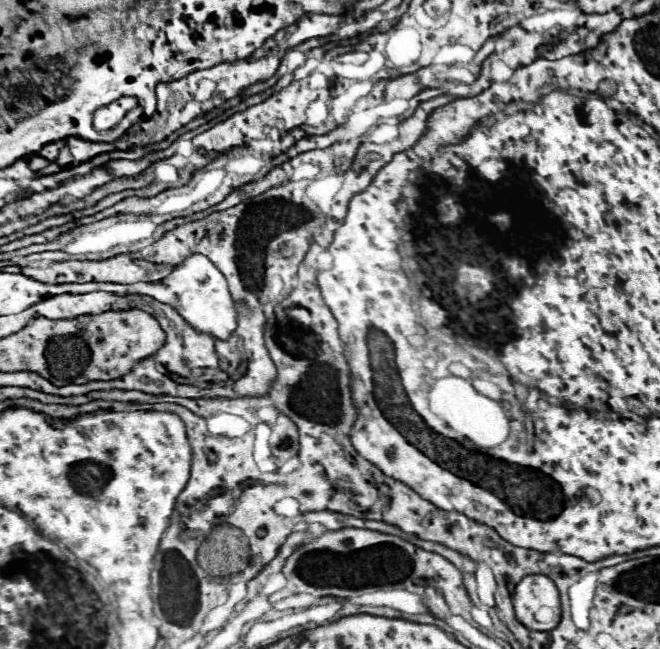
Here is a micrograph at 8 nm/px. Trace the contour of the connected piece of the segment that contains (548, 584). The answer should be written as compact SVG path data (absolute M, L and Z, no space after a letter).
M528 575L515 587L513 606L529 630L549 632L561 620L561 602L554 582L545 575Z

